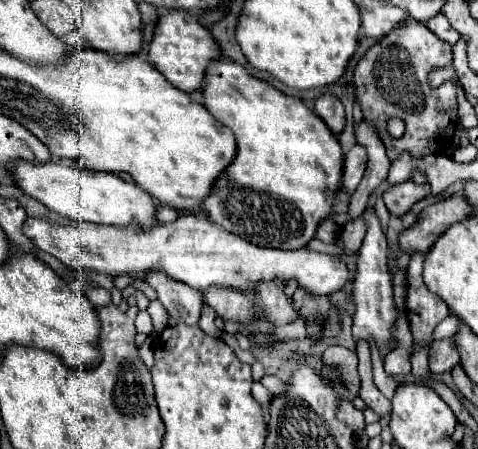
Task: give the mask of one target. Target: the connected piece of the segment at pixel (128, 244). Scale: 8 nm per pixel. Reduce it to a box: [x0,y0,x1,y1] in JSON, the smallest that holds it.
[23,215,349,295]

